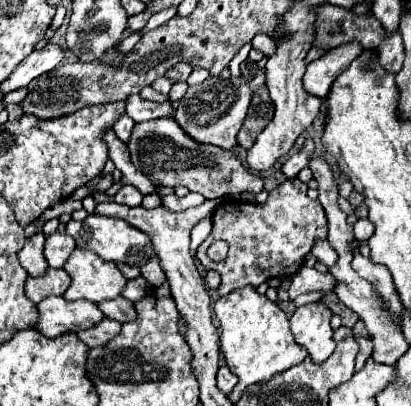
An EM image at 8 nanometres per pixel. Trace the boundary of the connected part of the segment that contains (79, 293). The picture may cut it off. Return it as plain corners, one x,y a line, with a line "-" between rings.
76,249
66,261
66,273
72,277
72,285
64,293
66,299
90,299
94,303
116,299
122,295
128,279
122,275
116,263
108,263
92,251

